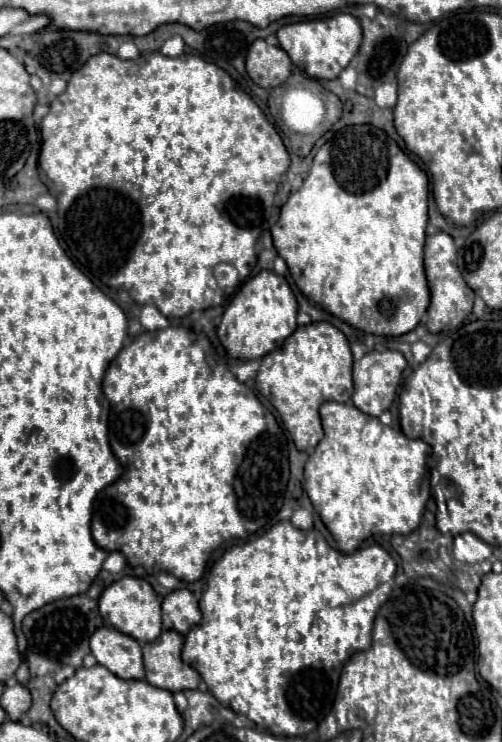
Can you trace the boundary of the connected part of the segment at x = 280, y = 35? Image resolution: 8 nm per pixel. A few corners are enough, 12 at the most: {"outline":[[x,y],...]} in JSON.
{"outline":[[339,12],[281,26],[279,46],[311,78],[333,80],[359,50]]}

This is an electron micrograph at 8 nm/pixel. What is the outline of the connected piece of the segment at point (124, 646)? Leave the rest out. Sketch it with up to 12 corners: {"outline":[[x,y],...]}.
{"outline":[[115,628],[91,638],[97,662],[143,680],[141,644]]}

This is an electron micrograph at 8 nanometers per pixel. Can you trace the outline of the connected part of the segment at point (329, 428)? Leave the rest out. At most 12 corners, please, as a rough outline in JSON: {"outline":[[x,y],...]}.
{"outline":[[325,402],[305,464],[315,512],[351,554],[411,534],[429,446]]}

